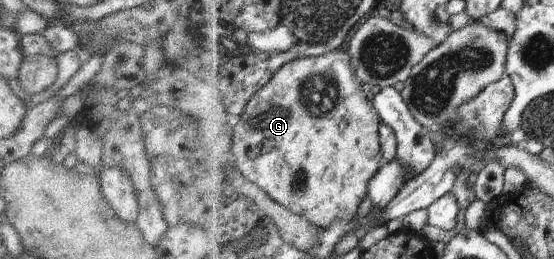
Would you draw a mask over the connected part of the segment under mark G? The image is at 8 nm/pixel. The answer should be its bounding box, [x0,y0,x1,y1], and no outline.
[226,49,386,228]

